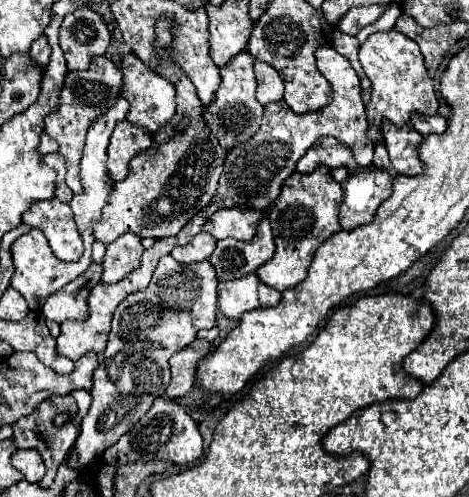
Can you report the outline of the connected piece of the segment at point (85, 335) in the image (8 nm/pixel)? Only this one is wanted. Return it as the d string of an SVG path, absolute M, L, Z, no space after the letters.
M192 217L192 219L186 223L186 227L184 227L176 237L158 239L150 249L144 251L144 255L142 255L142 259L140 259L140 267L138 267L136 271L128 273L124 279L120 279L120 283L110 283L110 285L108 285L108 283L98 283L98 285L92 289L90 297L88 297L88 307L90 307L88 319L86 319L86 321L66 321L66 323L62 323L62 331L60 331L60 335L56 337L56 353L58 353L58 355L64 355L64 357L68 357L68 359L72 359L72 361L78 361L78 359L80 359L82 355L86 355L88 351L94 351L96 355L100 355L100 353L104 351L104 347L106 347L108 333L110 333L112 313L114 313L114 309L118 307L118 303L120 303L126 295L130 295L130 293L134 293L134 291L146 289L146 287L148 287L148 281L150 281L150 277L152 277L152 273L154 273L154 269L156 269L156 265L158 265L158 259L164 257L164 255L168 255L174 247L190 243L190 241L202 231L202 225L206 223L206 219L208 219L208 217Z

